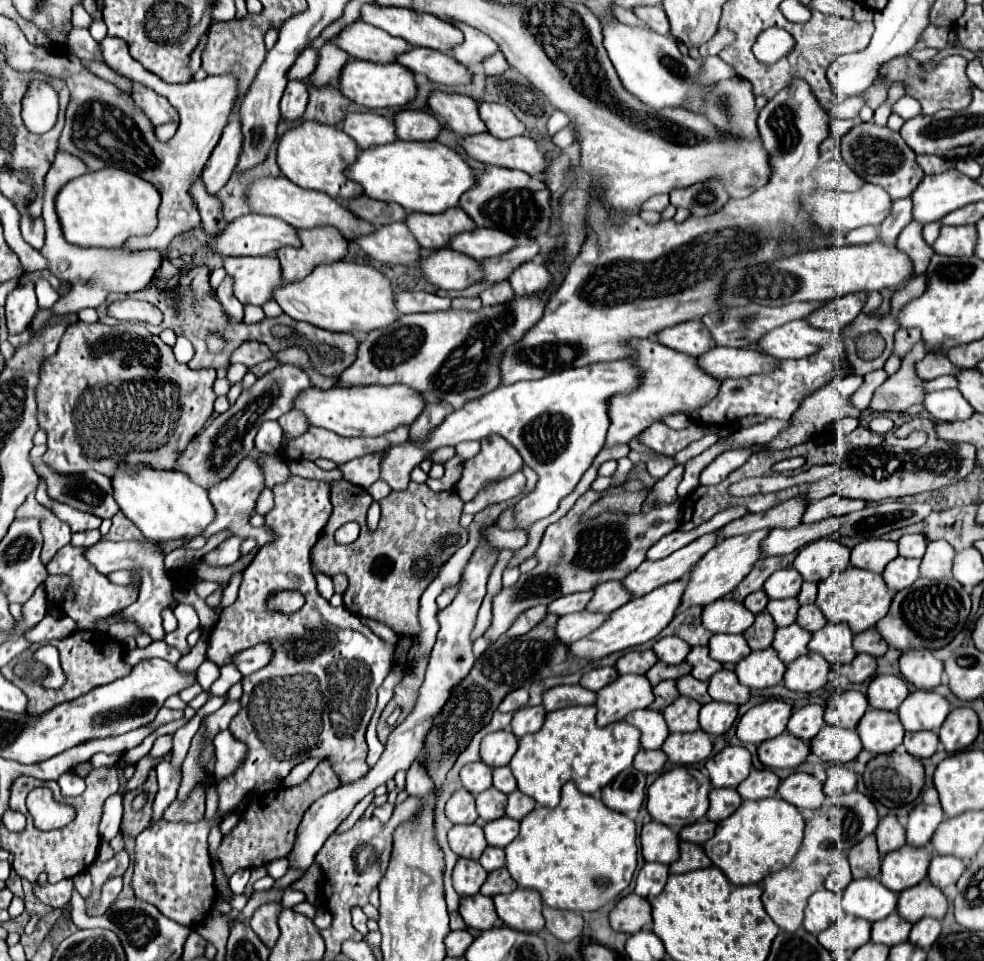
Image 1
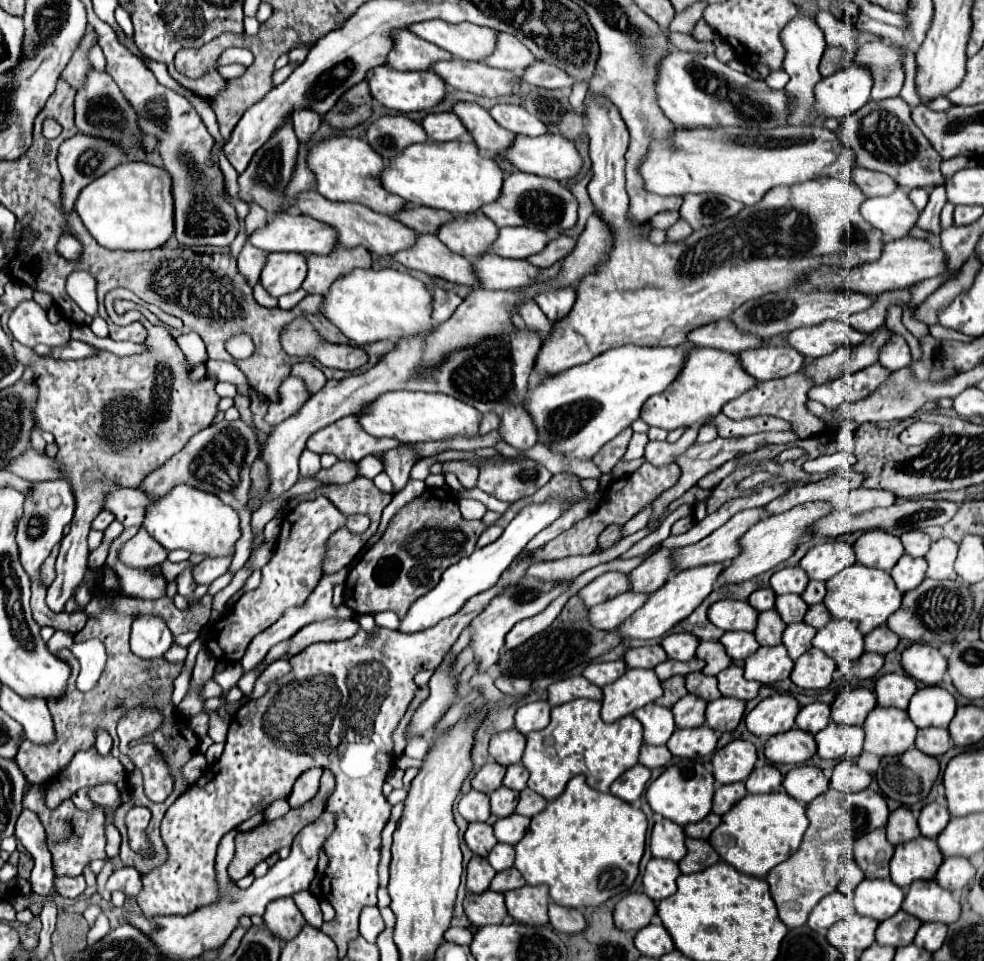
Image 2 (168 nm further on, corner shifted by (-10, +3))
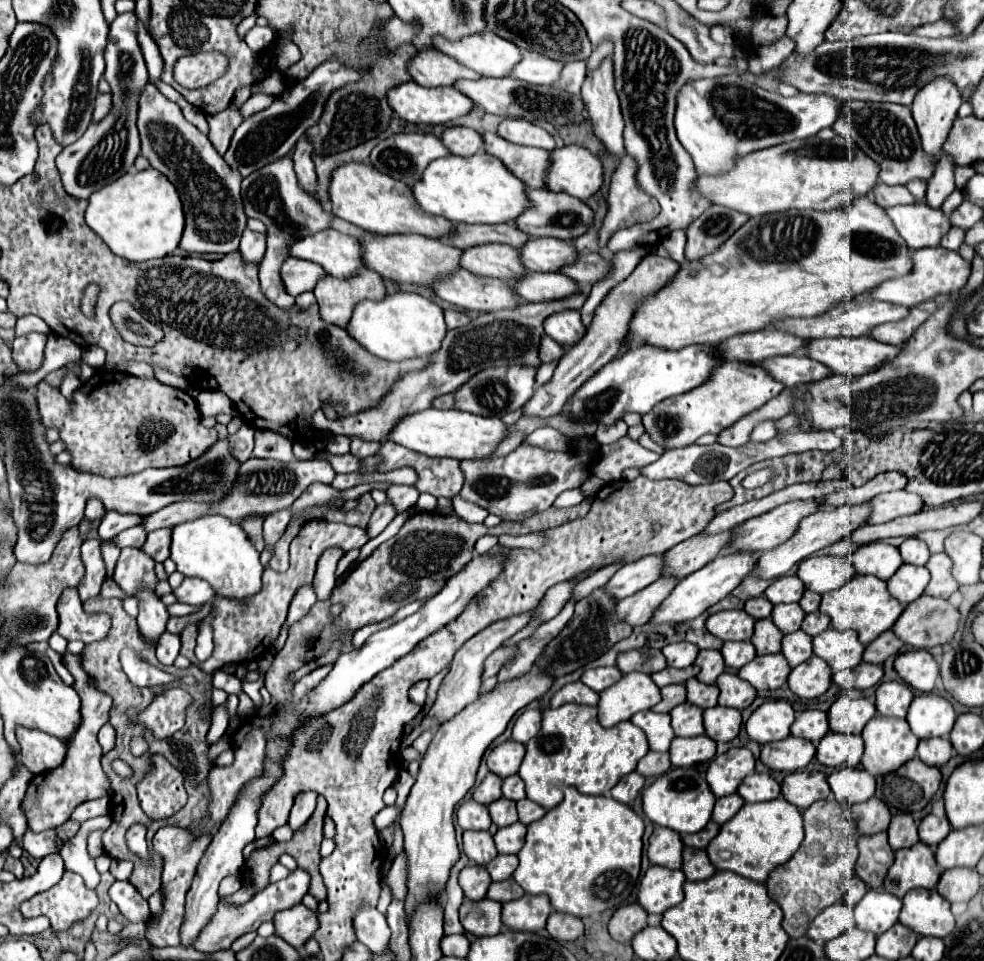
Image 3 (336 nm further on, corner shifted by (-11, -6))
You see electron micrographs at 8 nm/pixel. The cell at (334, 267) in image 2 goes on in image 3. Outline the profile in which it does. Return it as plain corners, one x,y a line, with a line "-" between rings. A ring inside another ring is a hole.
364,268
358,276
352,276
348,280
326,276
316,284
314,294
322,320
346,328
352,318
354,306
362,300
384,300
386,286
378,272

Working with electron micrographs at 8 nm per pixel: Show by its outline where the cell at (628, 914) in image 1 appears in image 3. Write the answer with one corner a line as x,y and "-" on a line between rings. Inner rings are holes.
640,904
622,906
612,914
612,918
608,922
610,936
616,942
630,942
636,932
640,932
642,928
648,926
646,918
648,918
648,914
644,912
644,908
640,908

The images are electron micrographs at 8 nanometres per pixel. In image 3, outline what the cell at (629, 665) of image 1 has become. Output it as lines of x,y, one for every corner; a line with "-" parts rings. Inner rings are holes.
640,648
640,650
622,652
616,660
616,666
622,670
622,674
628,674
628,672
654,674
654,672
660,672
666,668
666,660
660,650

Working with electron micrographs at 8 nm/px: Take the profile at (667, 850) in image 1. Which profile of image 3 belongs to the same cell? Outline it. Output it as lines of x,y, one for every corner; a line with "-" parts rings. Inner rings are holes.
664,826
654,828
654,832
648,840
650,864
678,870
682,866
682,850
684,850
684,844
682,844
678,832
668,830

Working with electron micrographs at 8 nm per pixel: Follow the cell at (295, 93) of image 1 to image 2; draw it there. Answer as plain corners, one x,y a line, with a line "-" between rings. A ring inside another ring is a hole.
297,109
293,113
293,129
299,141
307,141
313,131
317,131
321,123
321,115
313,109

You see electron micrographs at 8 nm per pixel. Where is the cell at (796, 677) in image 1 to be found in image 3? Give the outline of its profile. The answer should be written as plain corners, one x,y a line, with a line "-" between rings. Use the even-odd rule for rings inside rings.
818,656
808,658
806,662
798,664
792,668
788,676
788,688
798,696
798,698
816,698
822,696
832,680
832,672
828,664
824,664

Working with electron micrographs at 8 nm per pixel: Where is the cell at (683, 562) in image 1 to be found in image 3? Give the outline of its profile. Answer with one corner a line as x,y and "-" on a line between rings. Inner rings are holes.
796,500
782,504
754,520
746,520
736,526
734,540
730,542
730,552
764,552
786,542
792,532
796,532
802,518
820,510
818,500

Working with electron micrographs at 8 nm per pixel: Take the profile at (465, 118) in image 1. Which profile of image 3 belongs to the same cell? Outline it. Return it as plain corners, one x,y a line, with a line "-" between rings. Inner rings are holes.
484,134
486,152
500,158
506,168
520,176
528,188
544,188
546,174
550,170
550,152
540,148
528,148
512,144
498,134

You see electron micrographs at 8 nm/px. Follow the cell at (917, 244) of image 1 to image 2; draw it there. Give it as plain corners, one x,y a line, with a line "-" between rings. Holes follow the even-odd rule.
935,187
935,191
931,191
931,197
929,197
929,203
925,207
925,211
919,215
919,221
917,221
917,227
931,233
931,235
939,235
941,233
941,225
939,225
939,213
945,205
945,199
943,199
943,187

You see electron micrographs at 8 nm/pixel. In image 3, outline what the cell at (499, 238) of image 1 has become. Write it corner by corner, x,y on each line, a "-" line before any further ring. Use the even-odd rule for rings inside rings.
532,238
520,248
522,264
530,272
558,272
560,268
574,264
578,250
558,238

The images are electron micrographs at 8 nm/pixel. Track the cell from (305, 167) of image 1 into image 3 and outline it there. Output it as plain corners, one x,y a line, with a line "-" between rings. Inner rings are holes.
346,164
332,172
330,182
330,200
332,200
332,212
334,216
352,222
360,226
366,232
372,234
420,234
426,238
448,238
454,230
454,224
450,220
444,220
442,216
432,216
416,204
412,190
402,184
402,188
396,188
398,182
390,176
384,176
382,172
376,172
370,164

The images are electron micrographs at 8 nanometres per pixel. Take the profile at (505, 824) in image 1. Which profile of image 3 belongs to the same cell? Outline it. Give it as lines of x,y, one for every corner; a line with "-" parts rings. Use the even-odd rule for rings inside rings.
520,822
498,828
498,832
494,834
498,854
518,854
520,848
524,846
524,836
526,836
526,826

